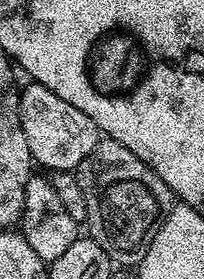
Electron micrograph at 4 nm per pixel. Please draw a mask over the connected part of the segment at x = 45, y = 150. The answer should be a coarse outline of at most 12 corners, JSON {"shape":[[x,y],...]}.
{"shape":[[50,87],[20,89],[20,122],[37,166],[76,171],[102,140]]}

